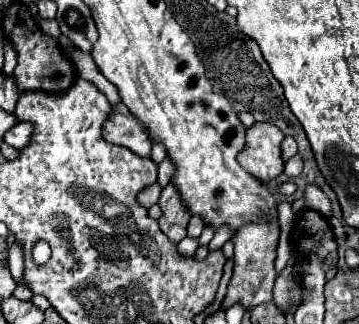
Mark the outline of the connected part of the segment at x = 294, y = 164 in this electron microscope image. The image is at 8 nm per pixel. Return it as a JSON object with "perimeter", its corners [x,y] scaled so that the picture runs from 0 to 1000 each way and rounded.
{"perimeter":[[[822,478],[822,485],[811,485],[799,503],[794,503],[794,540],[799,546],[827,546],[833,534],[838,534],[838,522],[844,522],[844,497],[838,497],[838,485],[833,478]]]}

